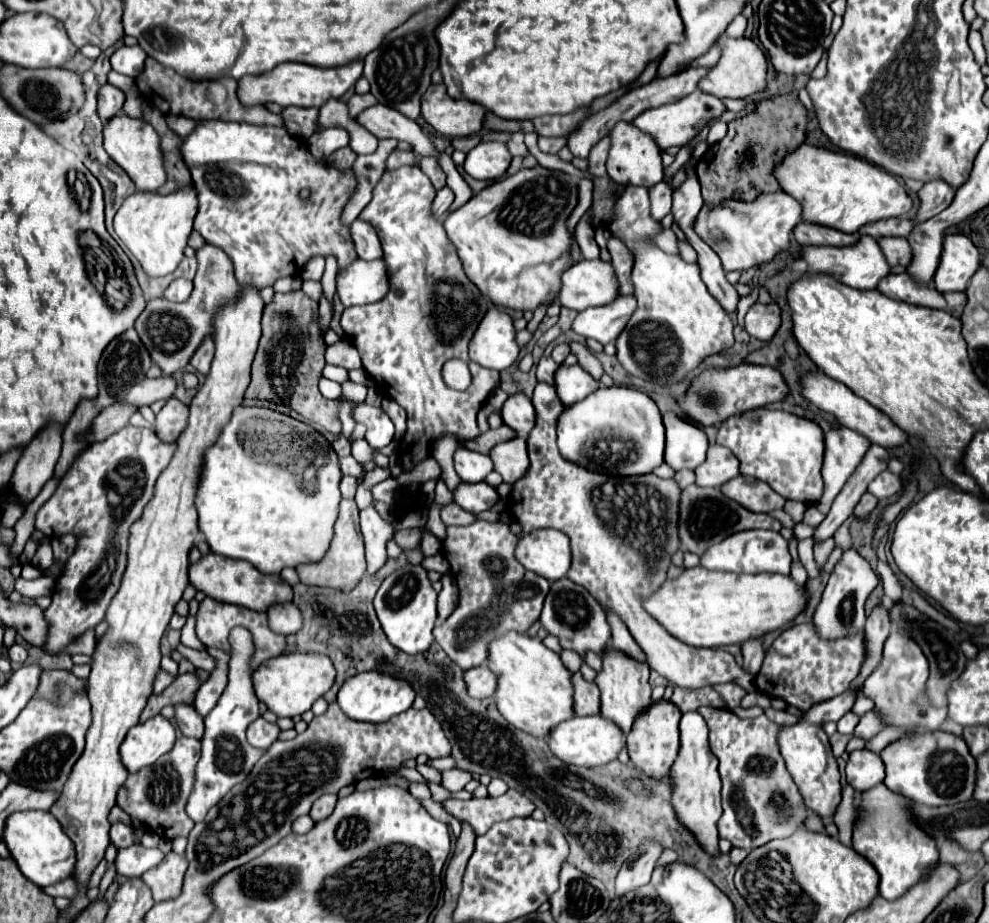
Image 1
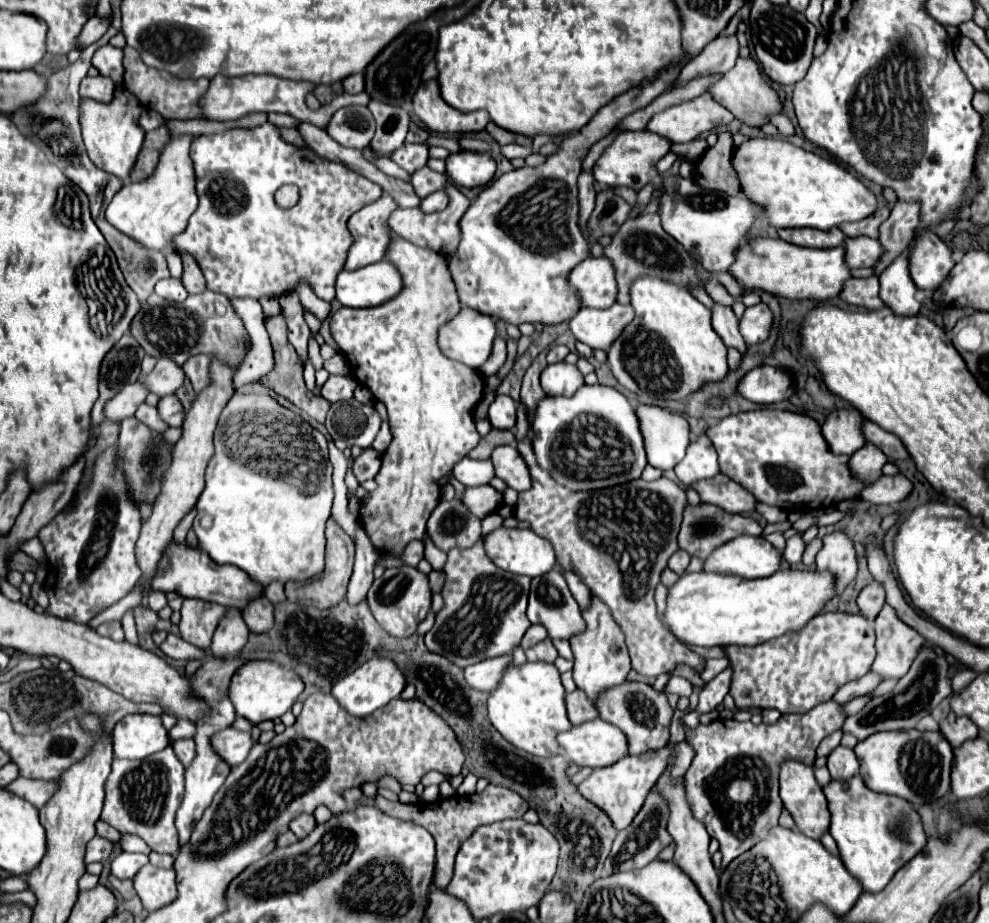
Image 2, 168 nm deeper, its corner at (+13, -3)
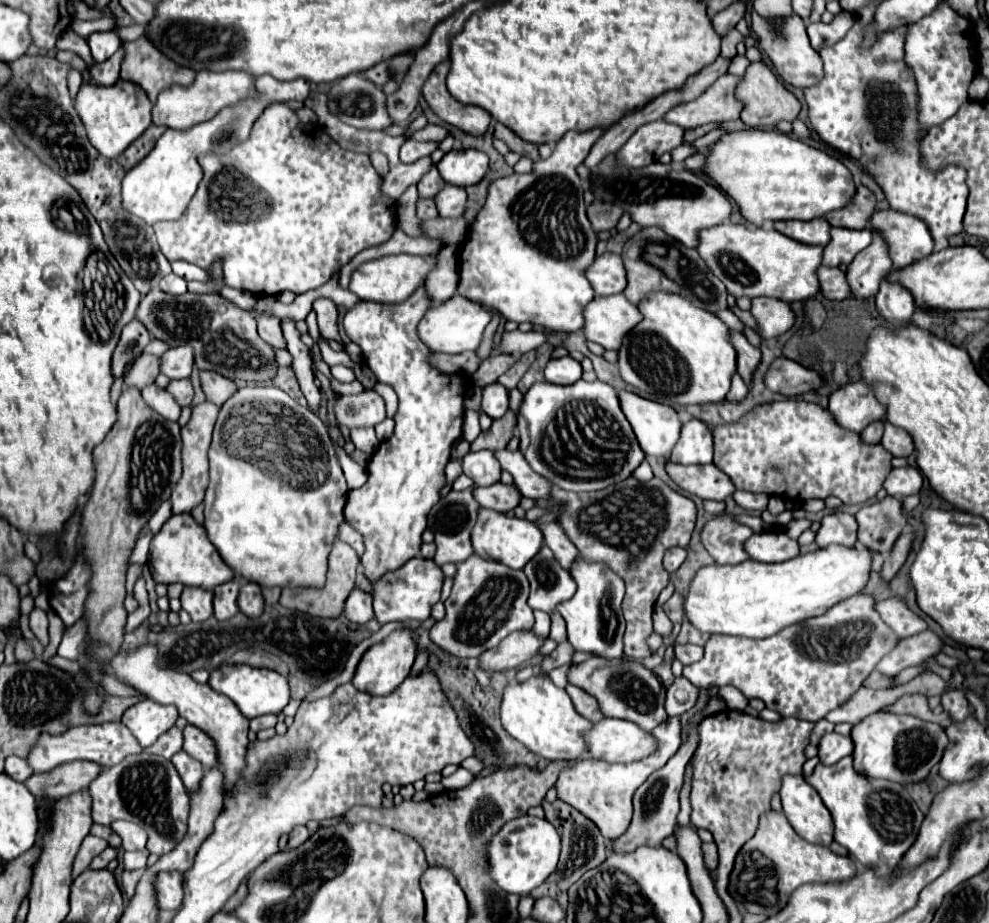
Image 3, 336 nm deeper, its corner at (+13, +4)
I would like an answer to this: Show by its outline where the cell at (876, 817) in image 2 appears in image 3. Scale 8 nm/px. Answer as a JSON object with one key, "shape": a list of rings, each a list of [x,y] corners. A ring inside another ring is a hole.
{"shape":[[[844,757],[834,765],[818,763],[812,775],[804,775],[804,779],[818,791],[826,809],[832,813],[834,841],[846,847],[860,865],[874,867],[878,875],[892,871],[916,841],[924,813],[912,801],[904,785],[856,773],[852,757]]]}

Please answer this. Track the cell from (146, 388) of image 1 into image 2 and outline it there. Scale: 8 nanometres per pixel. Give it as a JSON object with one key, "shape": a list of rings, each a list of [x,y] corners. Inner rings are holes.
{"shape":[[[160,358],[156,368],[148,374],[142,376],[140,382],[144,384],[144,388],[156,396],[168,396],[174,394],[176,388],[182,386],[184,382],[184,372],[178,364],[174,364],[168,358]]]}

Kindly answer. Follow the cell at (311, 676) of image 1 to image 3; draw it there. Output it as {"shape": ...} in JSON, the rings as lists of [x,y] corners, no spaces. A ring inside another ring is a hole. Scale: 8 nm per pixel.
{"shape":[[[220,665],[210,673],[208,685],[226,697],[234,701],[234,705],[240,709],[240,713],[248,719],[266,715],[266,713],[280,713],[288,701],[290,701],[290,689],[288,689],[288,679],[272,669],[256,669],[250,665]]]}

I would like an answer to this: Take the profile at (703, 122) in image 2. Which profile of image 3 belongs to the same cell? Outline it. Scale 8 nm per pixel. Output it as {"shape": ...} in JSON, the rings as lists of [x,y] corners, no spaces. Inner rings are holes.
{"shape":[[[722,75],[718,77],[698,99],[680,103],[664,117],[670,123],[676,123],[684,129],[694,129],[706,123],[724,123],[738,119],[744,103],[736,99],[734,89],[742,81],[742,77],[736,75]]]}

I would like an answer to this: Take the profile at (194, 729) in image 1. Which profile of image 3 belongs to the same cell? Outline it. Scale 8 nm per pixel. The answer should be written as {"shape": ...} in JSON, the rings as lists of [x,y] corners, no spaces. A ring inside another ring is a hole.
{"shape":[[[184,751],[176,753],[172,757],[172,763],[186,787],[188,793],[194,793],[198,787],[200,787],[200,781],[204,777],[204,771],[202,771],[202,765],[198,765],[198,761],[194,761],[190,755],[186,755]]]}

